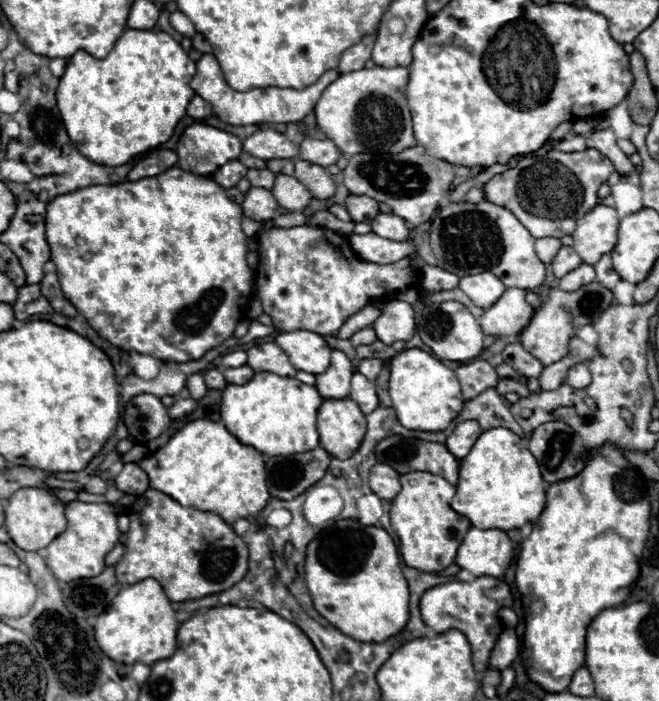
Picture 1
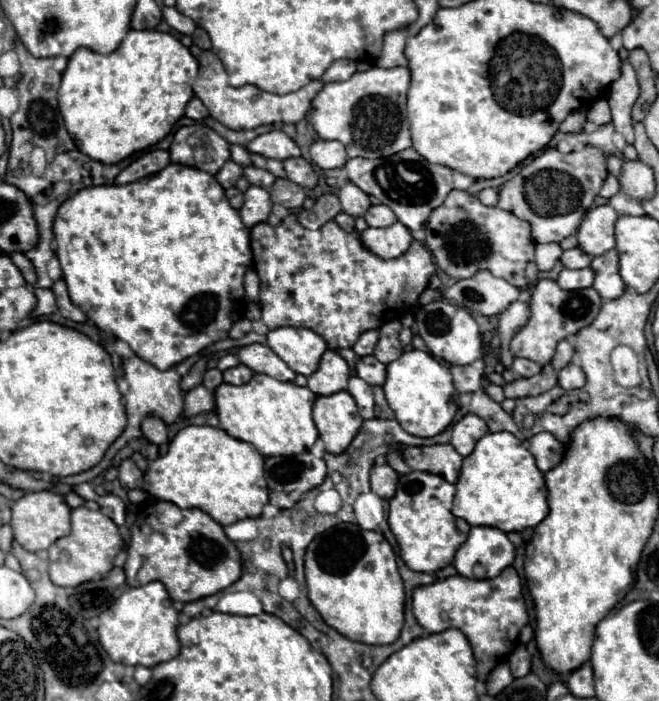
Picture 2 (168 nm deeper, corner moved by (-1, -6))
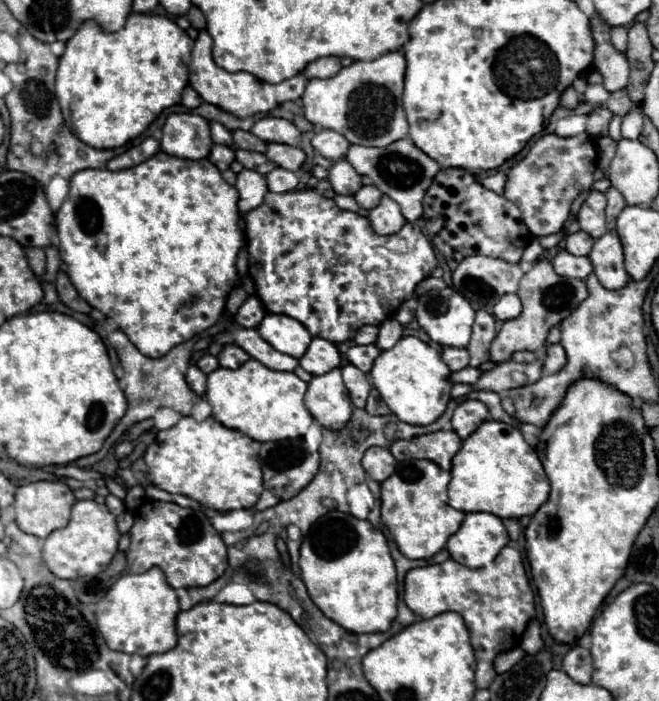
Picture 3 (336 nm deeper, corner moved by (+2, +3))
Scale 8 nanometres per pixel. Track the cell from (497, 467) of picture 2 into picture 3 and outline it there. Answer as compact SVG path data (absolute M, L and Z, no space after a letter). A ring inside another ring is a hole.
M482 423L452 459L452 479L448 485L448 505L464 511L486 511L500 519L534 515L550 493L550 483L536 451L524 441L520 429L500 423Z

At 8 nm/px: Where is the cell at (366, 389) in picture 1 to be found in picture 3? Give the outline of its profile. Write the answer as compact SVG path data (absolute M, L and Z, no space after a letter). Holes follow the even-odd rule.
M346 365L342 367L342 377L344 377L344 385L350 393L350 399L356 407L364 409L366 407L366 399L370 395L370 383L366 379L366 373L362 373L360 369L356 369L354 365Z

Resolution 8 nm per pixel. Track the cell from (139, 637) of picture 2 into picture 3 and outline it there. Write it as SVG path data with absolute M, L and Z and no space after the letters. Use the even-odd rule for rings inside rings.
M152 567L140 575L124 573L96 603L96 621L100 635L106 639L106 645L112 651L138 653L142 657L148 657L154 653L166 653L176 647L178 611L180 607L174 589L166 583L162 571L158 567Z

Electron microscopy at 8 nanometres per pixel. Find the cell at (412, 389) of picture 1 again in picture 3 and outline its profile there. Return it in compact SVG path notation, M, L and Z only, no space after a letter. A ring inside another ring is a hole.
M402 337L390 351L382 351L370 371L374 387L390 407L390 411L404 423L430 425L444 411L450 401L450 369L440 353L416 337Z

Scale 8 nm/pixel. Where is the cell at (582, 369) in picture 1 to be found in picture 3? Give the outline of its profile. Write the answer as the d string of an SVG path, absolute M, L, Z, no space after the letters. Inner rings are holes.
M550 345L546 349L546 359L544 359L544 373L558 373L566 365L566 351L562 345Z

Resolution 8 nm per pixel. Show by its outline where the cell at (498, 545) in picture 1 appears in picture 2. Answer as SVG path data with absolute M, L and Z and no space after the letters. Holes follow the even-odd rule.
M473 526L465 544L455 552L453 566L465 578L495 578L511 566L515 548L507 534L491 526Z

